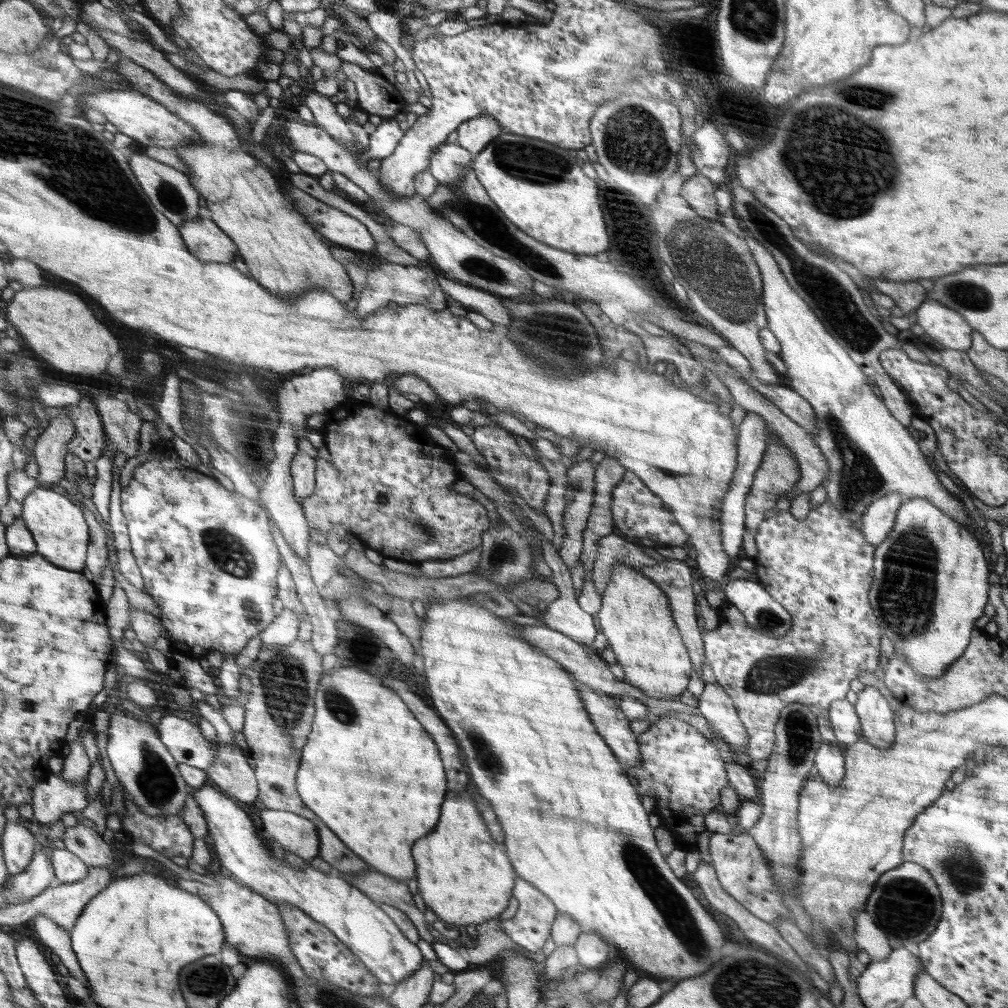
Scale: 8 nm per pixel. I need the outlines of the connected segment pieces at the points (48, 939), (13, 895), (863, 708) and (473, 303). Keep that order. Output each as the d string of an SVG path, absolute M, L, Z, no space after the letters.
M47 914L37 916L35 921L35 930L42 942L61 958L61 961L65 966L68 966L69 970L72 970L71 974L74 974L76 978L80 978L84 984L88 984L86 974L84 974L84 970L78 962L77 953L73 948L73 934L71 931L62 928L62 925Z
M38 846L33 864L12 880L12 886L5 890L6 898L11 904L24 904L42 895L58 882L52 858L48 858L48 850Z
M865 686L853 704L861 724L861 736L871 745L889 749L896 740L896 717L886 697L876 687Z
M438 272L434 273L442 290L447 292L452 299L467 307L468 310L479 312L496 324L508 324L510 322L509 312L498 295L460 281L449 280Z

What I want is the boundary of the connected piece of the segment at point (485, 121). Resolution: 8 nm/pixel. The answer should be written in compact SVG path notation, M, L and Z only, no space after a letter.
M481 114L458 126L457 145L469 150L474 156L502 134L502 127L489 114Z

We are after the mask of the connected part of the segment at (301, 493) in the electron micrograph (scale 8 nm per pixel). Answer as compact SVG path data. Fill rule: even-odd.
M299 450L292 459L290 472L295 499L301 504L316 489L316 462L310 455Z

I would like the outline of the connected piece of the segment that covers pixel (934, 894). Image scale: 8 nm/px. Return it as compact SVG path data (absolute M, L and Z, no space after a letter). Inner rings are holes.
M903 862L896 869L890 869L884 874L865 905L865 911L889 938L891 947L905 947L910 952L916 952L917 946L933 933L942 909L943 900L934 879L923 866L912 862Z

